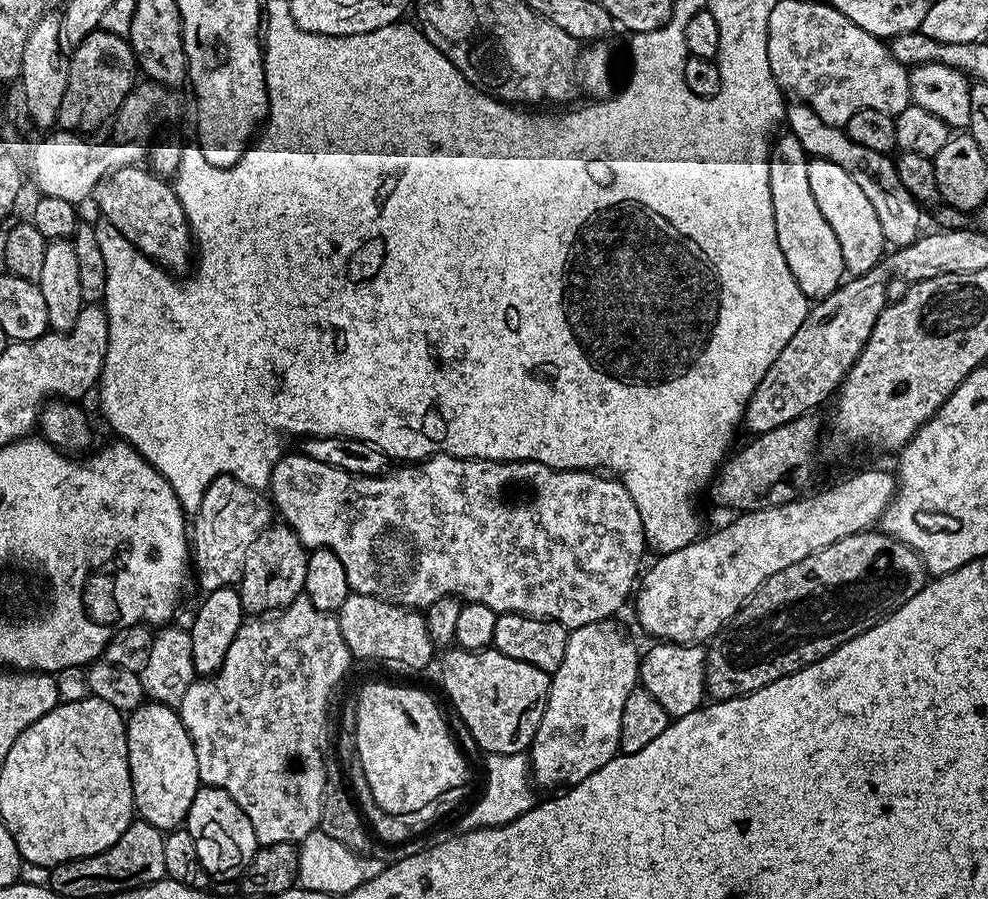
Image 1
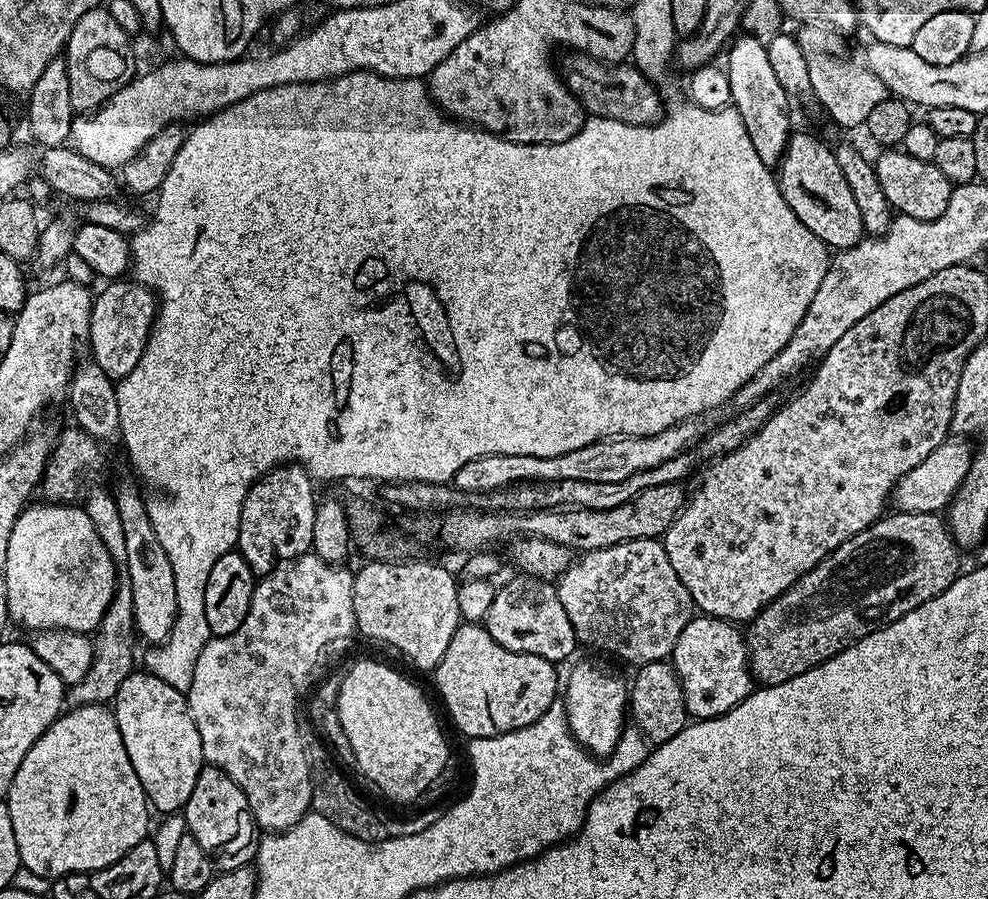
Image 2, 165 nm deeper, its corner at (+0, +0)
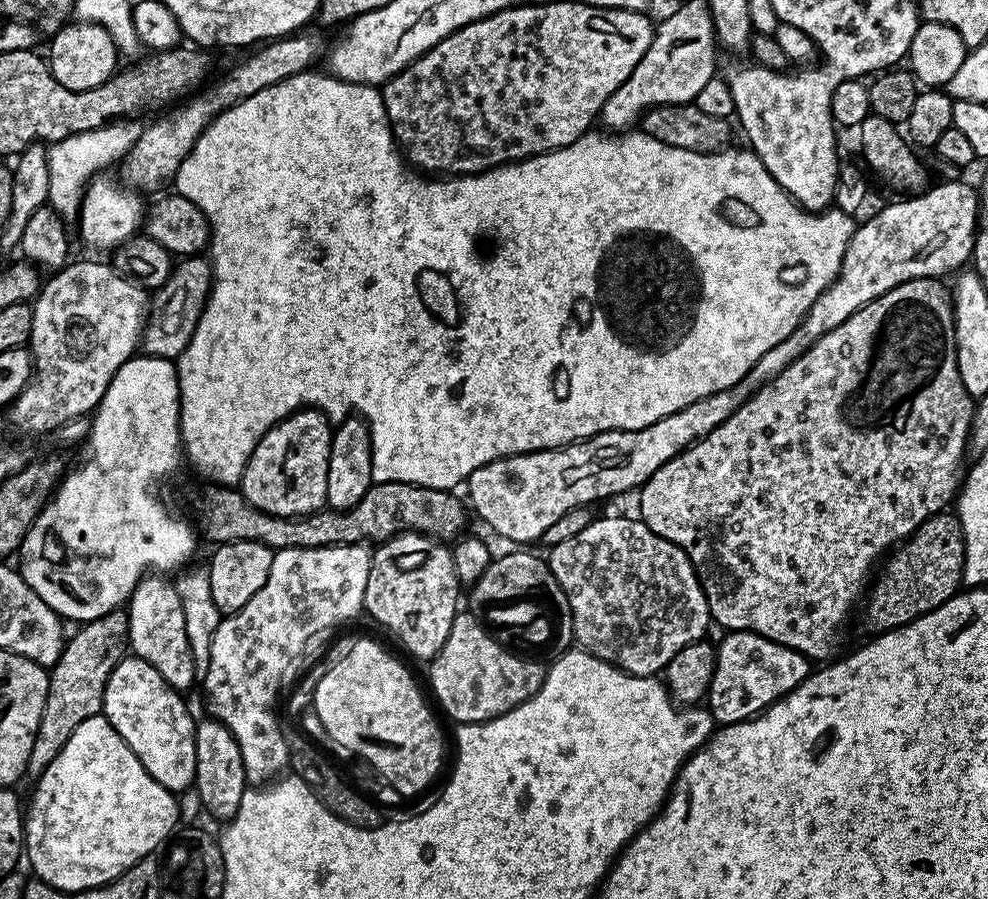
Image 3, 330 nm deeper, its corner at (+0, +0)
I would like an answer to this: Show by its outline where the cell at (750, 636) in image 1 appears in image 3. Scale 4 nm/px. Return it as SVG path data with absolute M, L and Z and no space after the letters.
M951 511L939 512L922 522L917 532L903 541L892 555L883 561L884 569L882 564L880 577L878 572L870 588L872 601L868 608L877 633L901 628L956 595L964 579L964 535L960 520Z

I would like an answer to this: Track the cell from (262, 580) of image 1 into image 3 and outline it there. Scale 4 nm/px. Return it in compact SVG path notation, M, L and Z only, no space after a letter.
M301 408L282 422L278 422L254 446L254 454L244 467L238 490L258 510L275 516L308 516L319 512L328 503L326 498L326 470L330 462L330 442L334 428L327 416L317 408Z

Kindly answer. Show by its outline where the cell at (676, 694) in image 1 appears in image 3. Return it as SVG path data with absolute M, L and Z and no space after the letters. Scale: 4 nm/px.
M729 631L725 636L728 637L719 641L716 649L714 678L706 697L706 707L717 725L751 720L775 700L790 694L810 675L810 661L798 650L783 648L778 642L756 632Z

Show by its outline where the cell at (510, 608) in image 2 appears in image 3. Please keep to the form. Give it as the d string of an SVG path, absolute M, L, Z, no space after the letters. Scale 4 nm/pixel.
M508 552L505 556L497 555L488 568L478 578L478 582L471 585L466 596L466 604L473 616L480 617L485 628L495 636L498 643L504 645L509 652L529 658L555 657L573 647L572 615L566 594L562 586L554 578L548 568L548 561L543 555L535 556L532 552Z

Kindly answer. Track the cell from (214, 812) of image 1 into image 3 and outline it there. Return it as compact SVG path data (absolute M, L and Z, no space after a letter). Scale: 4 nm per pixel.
M211 718L201 719L196 725L196 782L201 794L203 811L208 812L217 822L231 820L240 808L242 794L246 791L248 775L244 769L242 750L234 734L222 722Z

